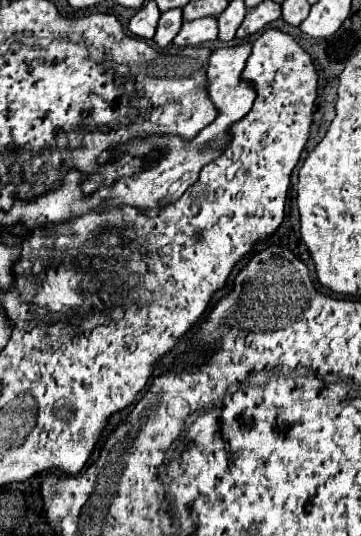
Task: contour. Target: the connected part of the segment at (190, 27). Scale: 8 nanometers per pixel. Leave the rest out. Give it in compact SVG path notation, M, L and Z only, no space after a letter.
M200 18L192 22L184 22L176 38L172 40L174 46L202 46L210 40L216 40L216 18Z

